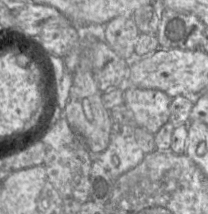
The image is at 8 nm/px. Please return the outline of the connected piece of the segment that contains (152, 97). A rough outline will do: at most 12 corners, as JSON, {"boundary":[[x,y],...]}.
{"boundary":[[124,86],[133,123],[153,134],[169,121],[171,99]]}

